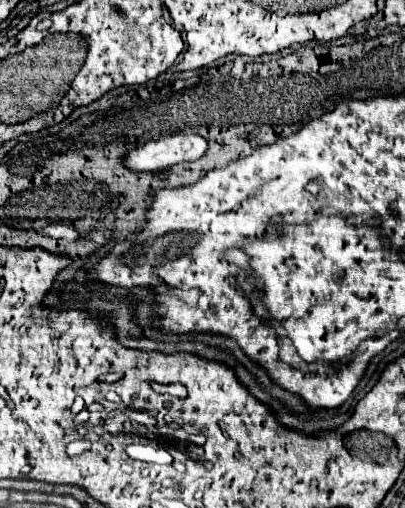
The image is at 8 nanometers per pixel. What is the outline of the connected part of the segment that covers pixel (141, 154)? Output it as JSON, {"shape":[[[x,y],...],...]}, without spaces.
{"shape":[[[168,134],[156,140],[146,140],[142,146],[126,152],[122,166],[132,172],[158,172],[180,162],[202,158],[206,148],[206,140],[198,134]]]}

